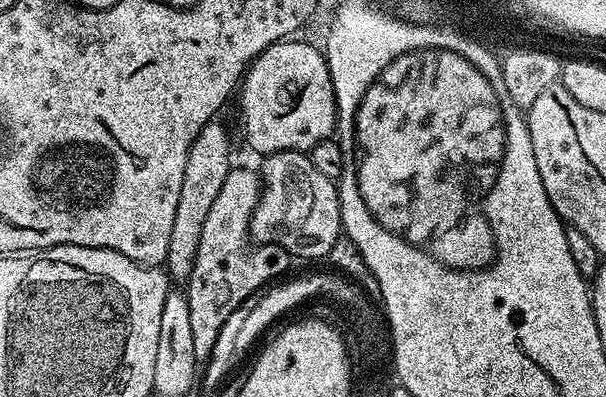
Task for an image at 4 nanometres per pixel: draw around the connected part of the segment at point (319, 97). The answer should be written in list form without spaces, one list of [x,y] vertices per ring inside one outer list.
[[[284,40],[275,42],[269,48],[265,48],[265,52],[258,54],[251,61],[247,68],[246,74],[241,79],[241,85],[237,90],[237,102],[239,98],[239,122],[243,125],[243,138],[259,153],[259,156],[276,154],[277,152],[285,152],[286,150],[301,150],[310,152],[321,140],[332,137],[336,133],[337,123],[335,121],[335,93],[333,92],[333,84],[331,83],[331,73],[327,67],[327,60],[322,49],[319,50],[315,46],[310,46],[307,42],[295,42],[299,40]]]

